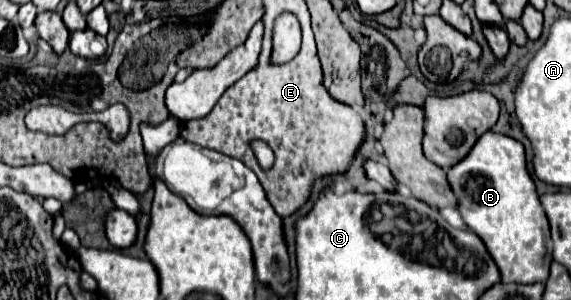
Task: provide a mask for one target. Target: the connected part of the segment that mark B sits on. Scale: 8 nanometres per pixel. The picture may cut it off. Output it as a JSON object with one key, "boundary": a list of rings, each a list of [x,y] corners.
{"boundary":[[[486,131],[458,165],[446,169],[446,179],[458,199],[456,209],[462,221],[490,251],[500,271],[500,283],[544,281],[552,261],[546,249],[550,229],[544,209],[538,203],[534,179],[526,169],[522,143]]]}

